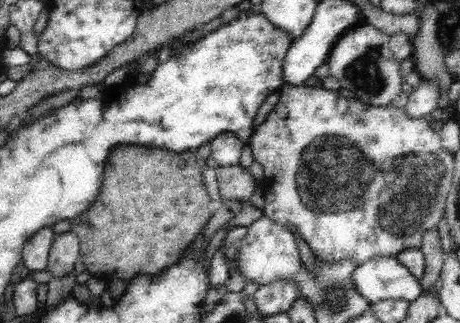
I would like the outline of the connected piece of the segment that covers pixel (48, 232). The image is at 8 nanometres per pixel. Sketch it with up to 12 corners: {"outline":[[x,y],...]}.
{"outline":[[51,227],[26,243],[22,262],[29,275],[46,270],[55,241]]}

